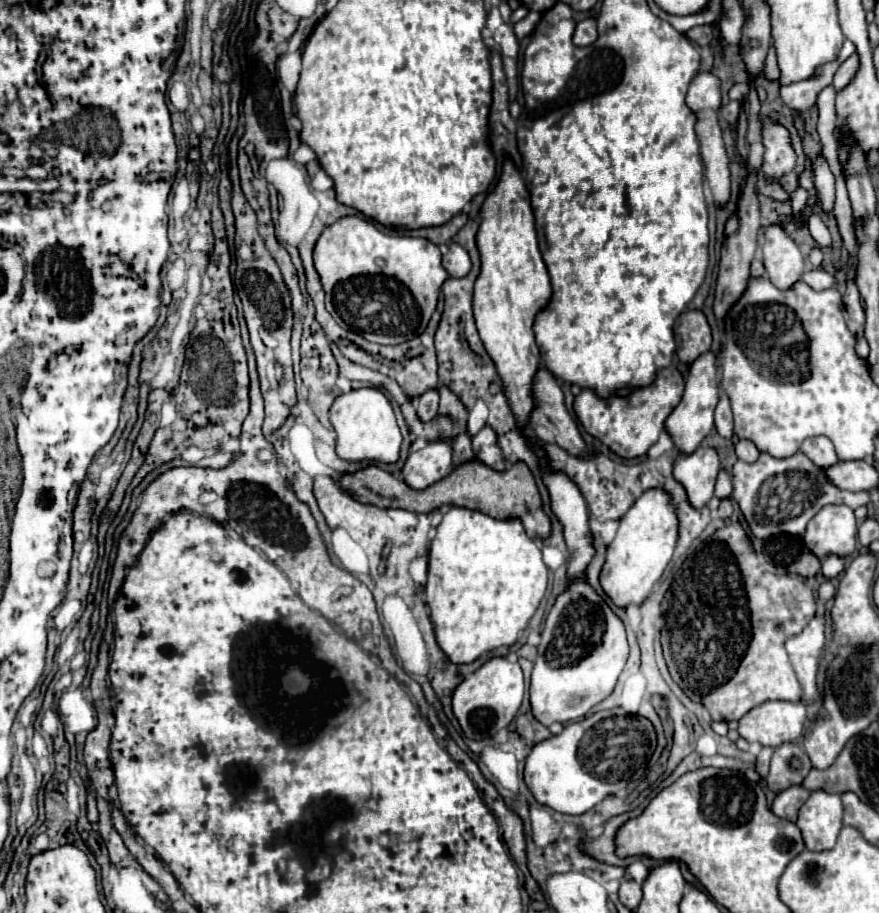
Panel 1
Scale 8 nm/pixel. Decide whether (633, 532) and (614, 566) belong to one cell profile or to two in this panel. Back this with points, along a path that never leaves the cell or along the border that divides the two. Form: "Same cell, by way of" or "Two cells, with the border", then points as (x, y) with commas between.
Same cell, by way of (622, 549)

